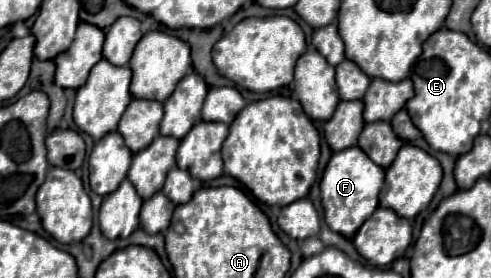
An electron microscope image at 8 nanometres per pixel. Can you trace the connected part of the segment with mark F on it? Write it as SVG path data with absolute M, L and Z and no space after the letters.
M350 147L334 153L320 181L320 197L328 227L344 235L346 239L352 239L362 227L362 223L378 207L378 195L384 185L384 179L385 170L374 165L374 161L370 161L370 157L366 157L366 153L362 153L360 147Z

